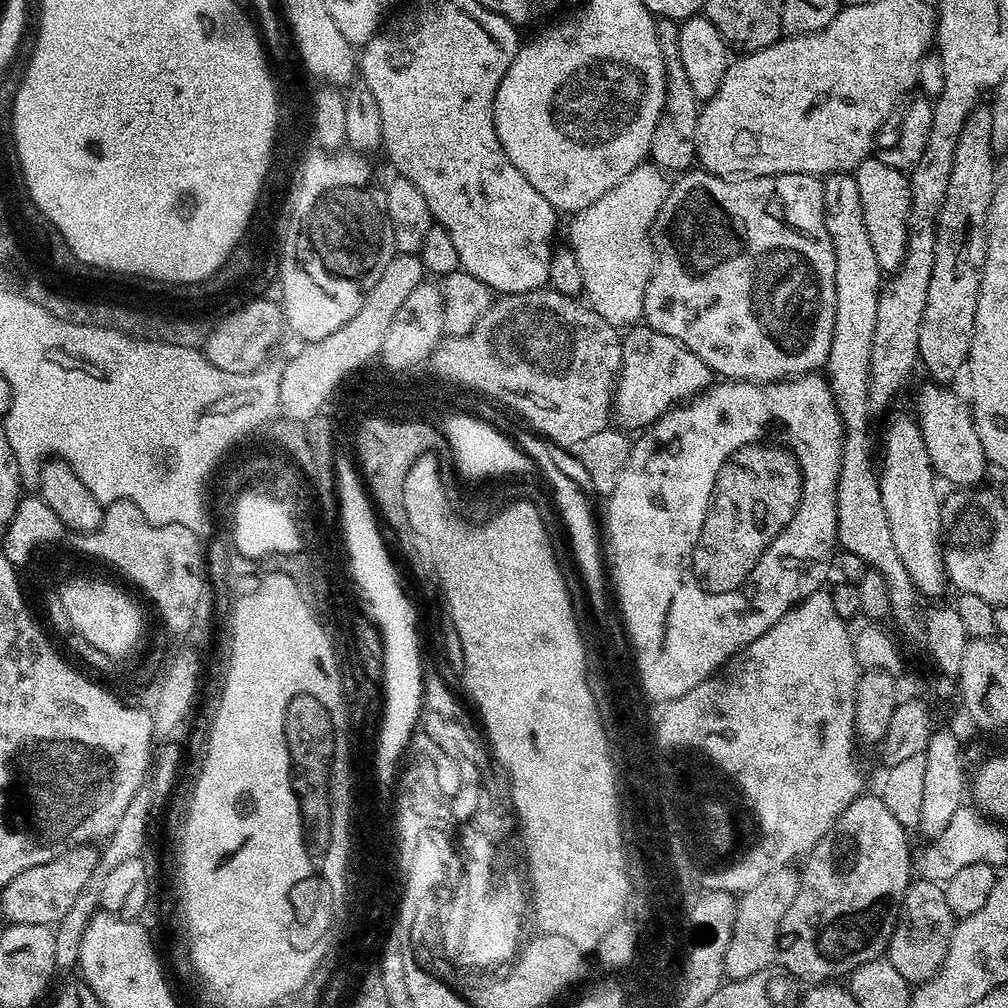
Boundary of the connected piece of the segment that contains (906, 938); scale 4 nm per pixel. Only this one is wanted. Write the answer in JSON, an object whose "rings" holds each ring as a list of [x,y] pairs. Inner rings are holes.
{"rings":[[[923,878],[913,879],[906,890],[904,905],[900,908],[900,921],[896,923],[896,929],[888,943],[886,959],[890,962],[890,966],[894,966],[894,970],[898,970],[898,974],[902,974],[902,978],[906,978],[909,985],[925,984],[927,980],[934,978],[934,974],[942,966],[957,923],[957,917],[952,915],[950,906],[946,902],[944,884]]]}

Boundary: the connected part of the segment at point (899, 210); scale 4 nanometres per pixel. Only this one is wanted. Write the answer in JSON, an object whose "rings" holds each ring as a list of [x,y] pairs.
{"rings":[[[876,154],[865,158],[854,170],[854,175],[858,182],[858,198],[862,198],[862,218],[866,218],[866,234],[870,234],[870,247],[878,257],[881,273],[894,273],[900,269],[908,245],[908,211],[912,201],[912,192],[908,189],[909,177],[899,168],[886,166],[886,162],[882,162]]]}

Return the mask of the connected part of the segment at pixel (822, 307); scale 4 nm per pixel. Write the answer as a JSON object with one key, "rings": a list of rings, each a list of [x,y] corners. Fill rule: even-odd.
{"rings":[[[689,170],[679,177],[680,180],[668,189],[668,197],[656,219],[652,230],[652,252],[656,256],[656,265],[650,282],[646,286],[643,323],[666,334],[682,346],[686,346],[717,377],[724,380],[742,380],[754,384],[775,384],[777,380],[791,380],[797,376],[806,376],[823,369],[828,363],[830,342],[834,338],[834,246],[826,230],[824,214],[824,185],[815,176],[802,174],[778,174],[777,176],[748,176],[747,178],[729,178],[716,176],[713,172]]]}

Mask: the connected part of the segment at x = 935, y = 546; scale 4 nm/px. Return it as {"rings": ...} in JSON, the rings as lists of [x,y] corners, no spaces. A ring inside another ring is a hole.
{"rings":[[[911,415],[896,416],[888,424],[888,433],[884,436],[884,469],[879,469],[880,493],[882,506],[886,506],[886,518],[890,522],[890,534],[894,534],[894,550],[898,550],[898,558],[902,558],[902,566],[906,566],[906,574],[916,583],[916,590],[921,597],[940,596],[946,588],[946,571],[944,568],[944,542],[942,539],[942,507],[941,493],[936,493],[938,476],[932,469],[926,442],[920,434],[920,427]]]}

